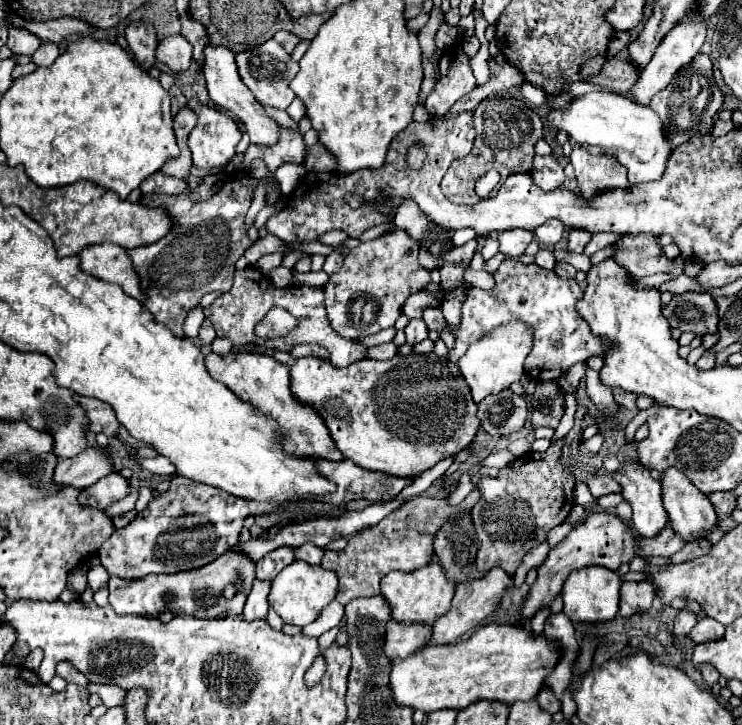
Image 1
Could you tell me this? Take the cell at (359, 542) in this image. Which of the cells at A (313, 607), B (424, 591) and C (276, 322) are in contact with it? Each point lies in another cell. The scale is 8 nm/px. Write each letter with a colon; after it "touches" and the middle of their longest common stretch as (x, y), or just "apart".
A: touches (336, 578)
B: touches (401, 571)
C: apart

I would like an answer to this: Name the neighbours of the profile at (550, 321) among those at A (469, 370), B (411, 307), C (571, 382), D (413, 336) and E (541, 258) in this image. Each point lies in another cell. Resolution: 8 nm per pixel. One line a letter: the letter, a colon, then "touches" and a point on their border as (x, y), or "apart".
A: touches (501, 326)
B: touches (425, 308)
C: touches (569, 368)
D: touches (425, 323)
E: touches (543, 268)

